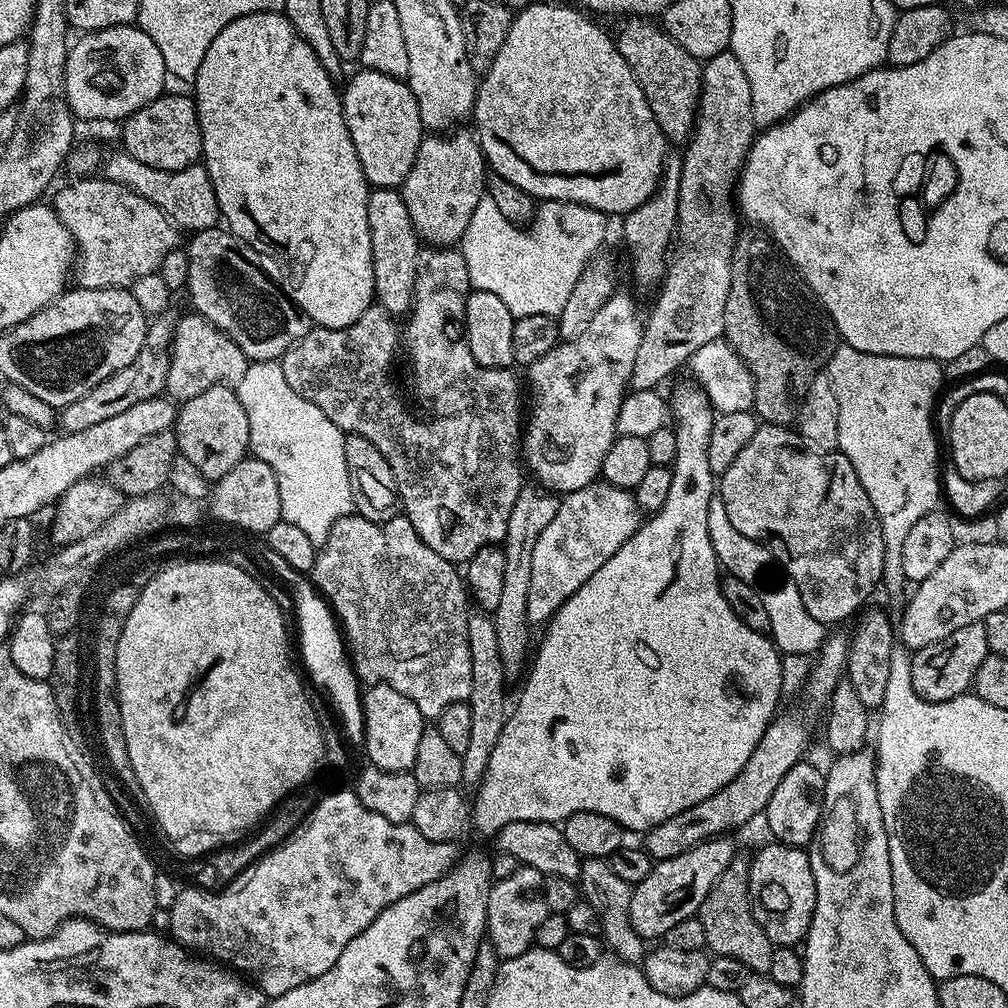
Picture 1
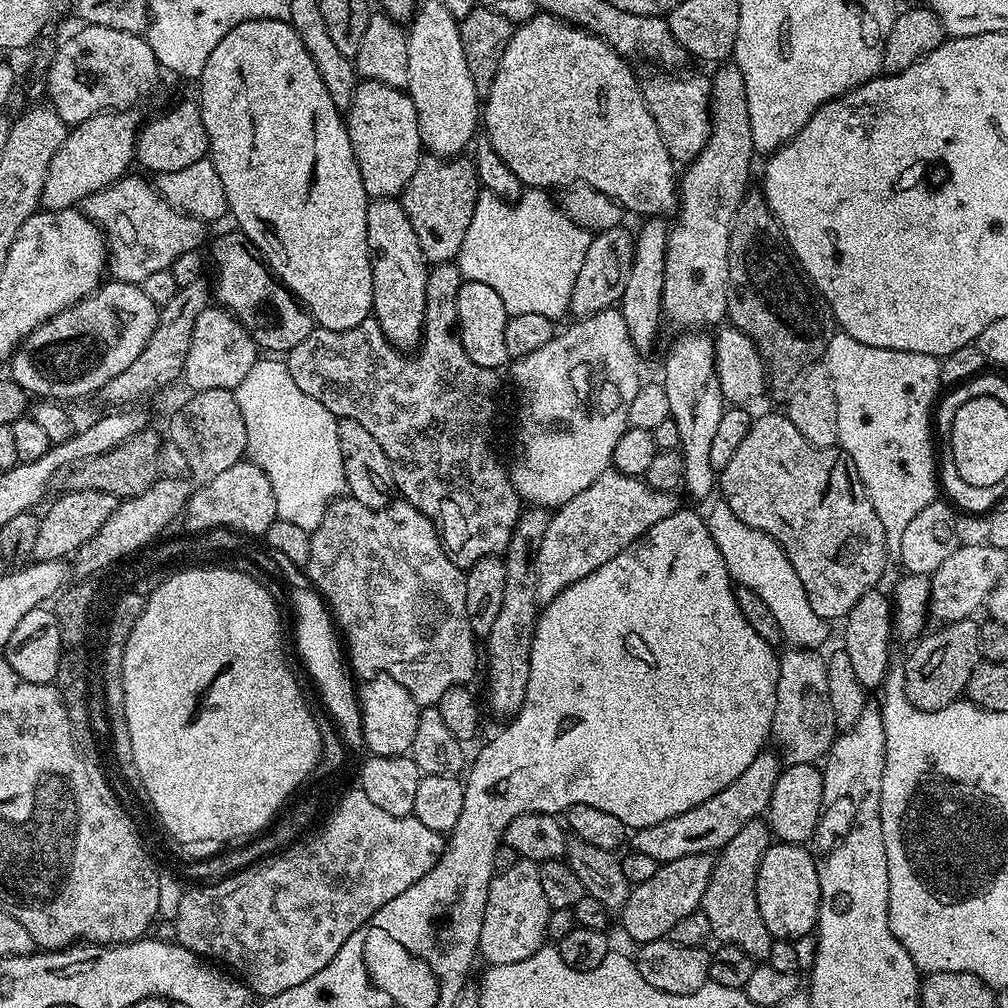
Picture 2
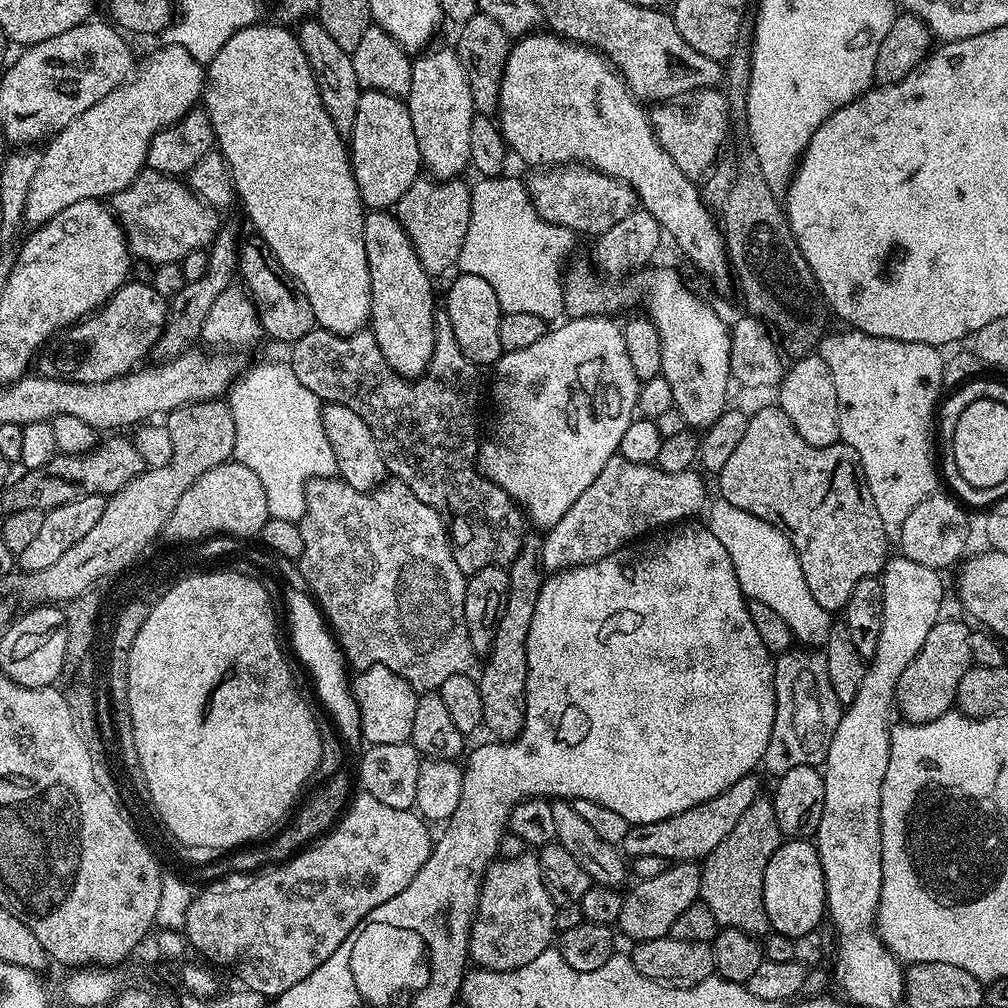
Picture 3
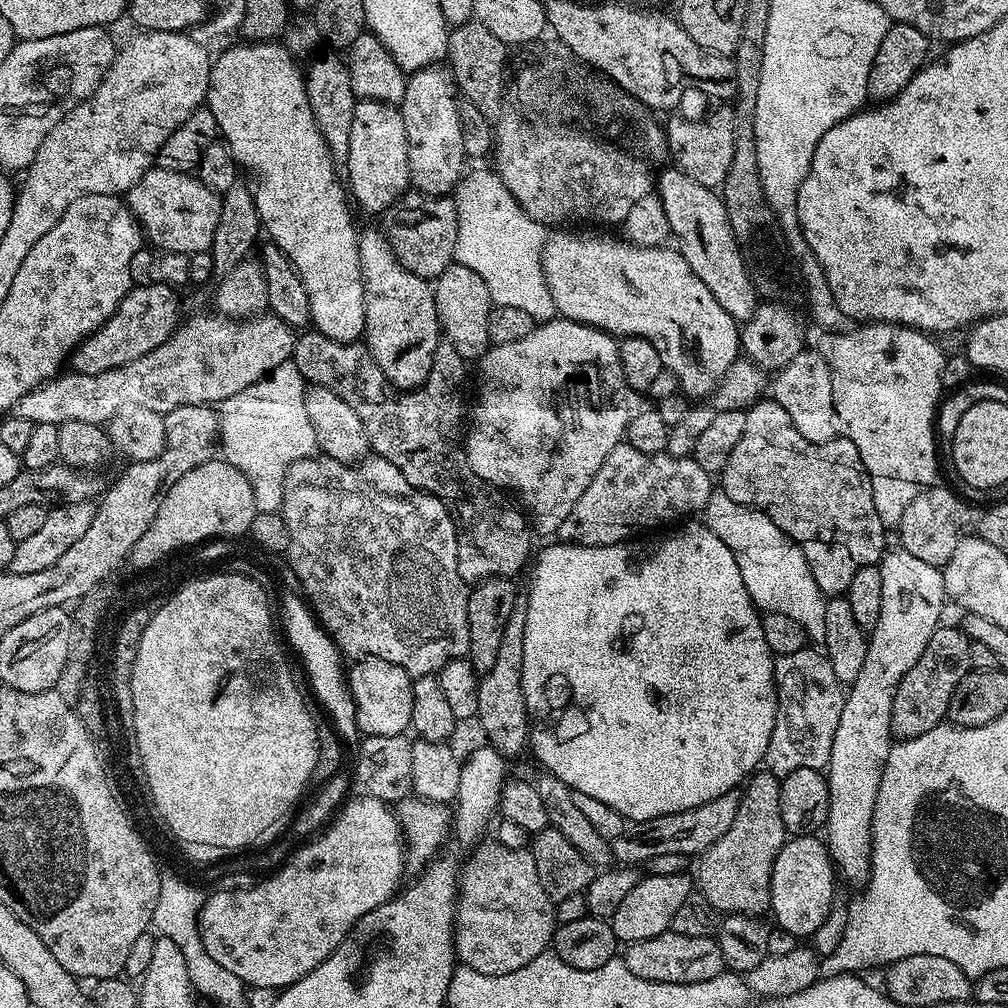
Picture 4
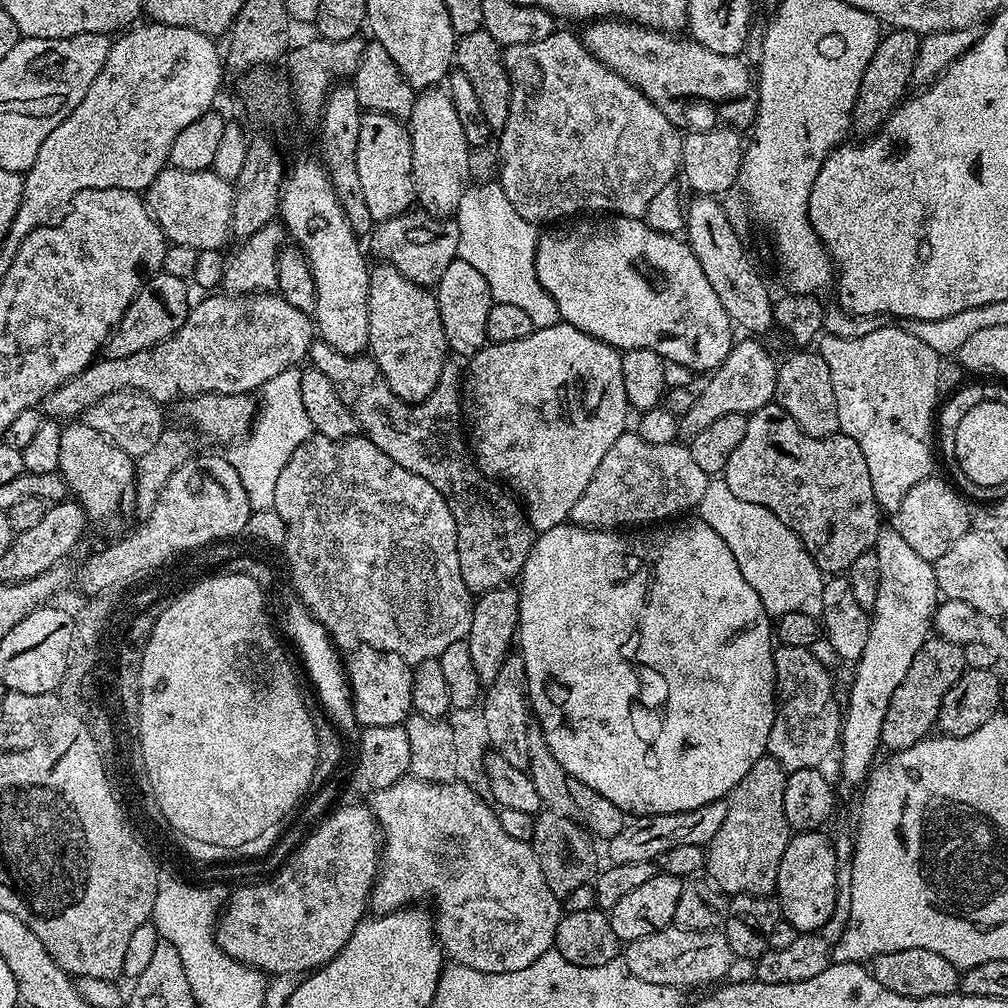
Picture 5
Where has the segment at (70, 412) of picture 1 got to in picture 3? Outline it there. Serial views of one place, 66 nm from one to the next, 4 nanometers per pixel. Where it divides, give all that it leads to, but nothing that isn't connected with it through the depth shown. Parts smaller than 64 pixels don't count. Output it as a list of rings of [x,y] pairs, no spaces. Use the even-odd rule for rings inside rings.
[[[227,230],[216,233],[210,247],[207,249],[208,265],[206,274],[194,282],[187,282],[178,294],[174,294],[168,300],[168,323],[164,326],[164,332],[158,338],[154,349],[154,356],[157,361],[167,362],[178,358],[182,353],[189,351],[193,341],[200,340],[200,328],[206,322],[206,314],[210,314],[210,306],[218,299],[222,290],[233,287],[238,276],[240,267],[240,245],[241,241]]]

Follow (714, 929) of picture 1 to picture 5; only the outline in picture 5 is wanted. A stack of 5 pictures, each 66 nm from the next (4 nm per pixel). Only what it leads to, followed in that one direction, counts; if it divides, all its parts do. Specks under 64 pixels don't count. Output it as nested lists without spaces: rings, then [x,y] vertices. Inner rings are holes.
[[[766,754],[750,766],[742,782],[726,797],[726,819],[706,845],[706,876],[729,897],[767,897],[776,891],[778,866],[782,866],[782,854],[786,854],[790,839],[786,809],[782,807],[787,777],[783,766]]]

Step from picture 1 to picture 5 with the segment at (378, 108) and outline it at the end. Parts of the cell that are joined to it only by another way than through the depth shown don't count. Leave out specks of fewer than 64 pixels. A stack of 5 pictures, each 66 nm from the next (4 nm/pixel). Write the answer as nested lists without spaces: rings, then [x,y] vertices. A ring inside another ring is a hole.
[[[370,111],[361,115],[356,161],[362,198],[366,198],[373,221],[389,220],[413,207],[417,197],[411,177],[411,134],[397,117]]]

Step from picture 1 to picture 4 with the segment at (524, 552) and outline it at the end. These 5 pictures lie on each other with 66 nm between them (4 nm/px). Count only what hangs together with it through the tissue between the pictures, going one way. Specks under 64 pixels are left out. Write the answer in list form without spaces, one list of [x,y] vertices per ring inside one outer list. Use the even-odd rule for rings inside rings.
[[[517,602],[514,610],[510,610],[510,618],[506,618],[506,630],[502,630],[502,643],[498,645],[498,658],[494,666],[480,676],[478,686],[476,720],[489,740],[491,751],[501,752],[504,756],[516,756],[530,744],[528,707],[522,694],[522,642],[525,634],[526,610],[523,603]]]

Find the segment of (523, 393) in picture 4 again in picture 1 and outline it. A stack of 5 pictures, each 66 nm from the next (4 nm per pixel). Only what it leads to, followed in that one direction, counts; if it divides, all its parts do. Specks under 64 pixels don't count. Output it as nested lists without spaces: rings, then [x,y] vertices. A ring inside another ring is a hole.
[[[617,294],[611,296],[606,306],[602,306],[602,310],[590,318],[582,332],[572,340],[557,343],[555,348],[527,369],[528,384],[532,387],[532,413],[526,416],[522,456],[527,471],[529,468],[540,479],[537,481],[553,493],[567,494],[582,490],[582,486],[587,484],[597,483],[606,450],[610,450],[618,435],[618,412],[632,378],[641,331],[642,324],[639,319],[636,321],[631,298]]]

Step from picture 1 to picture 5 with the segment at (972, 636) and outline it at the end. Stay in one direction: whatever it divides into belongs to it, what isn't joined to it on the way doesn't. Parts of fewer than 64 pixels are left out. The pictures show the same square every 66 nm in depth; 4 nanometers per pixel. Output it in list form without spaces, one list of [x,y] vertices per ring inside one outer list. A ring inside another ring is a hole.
[[[933,635],[918,654],[914,654],[914,662],[910,662],[910,670],[906,670],[906,678],[902,678],[898,690],[894,690],[894,698],[890,698],[890,706],[886,710],[886,718],[882,718],[881,745],[889,753],[901,752],[918,741],[925,739],[936,728],[938,710],[942,706],[942,698],[946,698],[946,690],[964,673],[964,649],[961,645]]]

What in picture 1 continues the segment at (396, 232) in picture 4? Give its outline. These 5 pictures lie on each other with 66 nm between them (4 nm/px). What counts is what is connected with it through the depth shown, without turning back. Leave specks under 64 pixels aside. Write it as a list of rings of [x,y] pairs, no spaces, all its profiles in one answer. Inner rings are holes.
[[[456,130],[451,134],[428,134],[421,140],[418,146],[418,152],[414,158],[414,166],[410,166],[410,174],[406,174],[402,187],[399,189],[399,194],[406,202],[406,210],[410,210],[410,222],[414,222],[414,230],[416,235],[420,237],[425,245],[435,246],[437,248],[450,248],[459,245],[466,232],[466,226],[470,222],[472,214],[474,214],[474,206],[478,206],[480,199],[486,195],[486,161],[484,159],[484,152],[480,148],[480,141],[475,139],[471,131],[460,132],[464,130]]]

